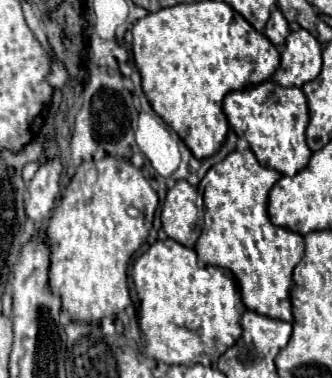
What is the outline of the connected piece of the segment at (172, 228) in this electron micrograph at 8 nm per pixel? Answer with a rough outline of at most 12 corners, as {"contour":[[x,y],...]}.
{"contour":[[176,181],[162,207],[164,233],[194,247],[203,196]]}

